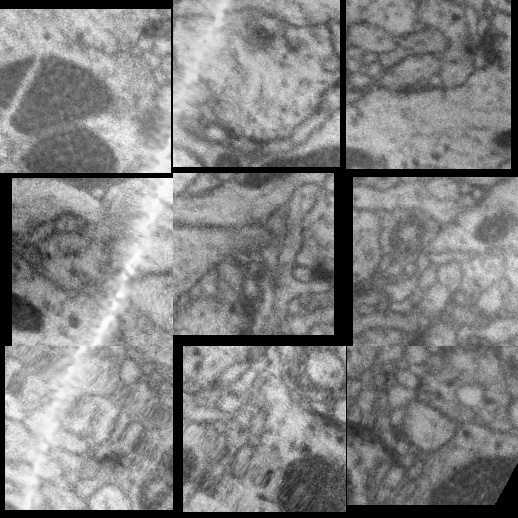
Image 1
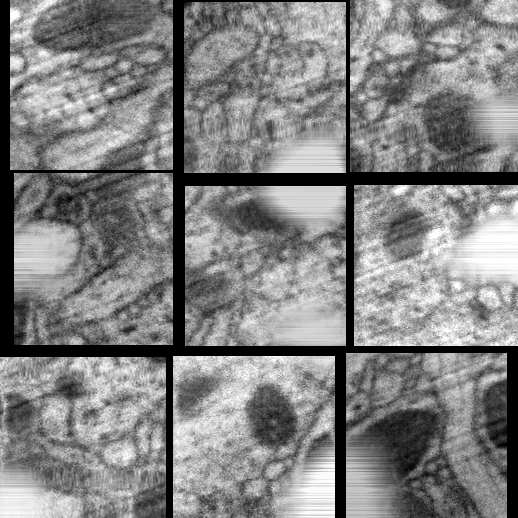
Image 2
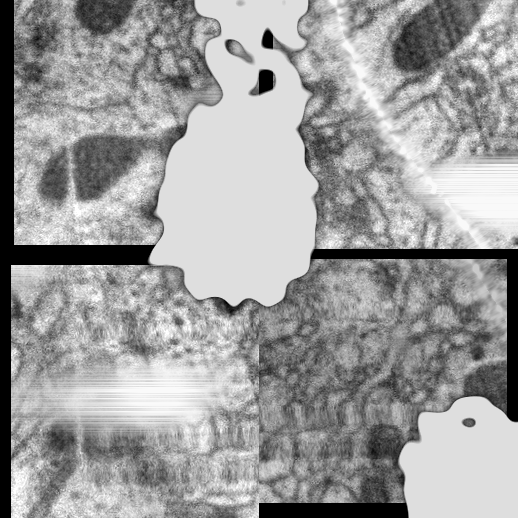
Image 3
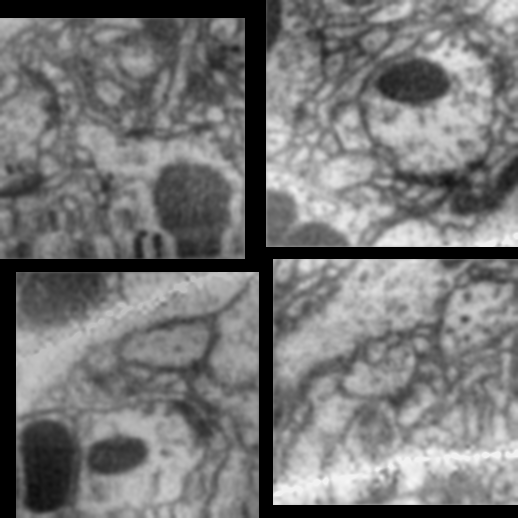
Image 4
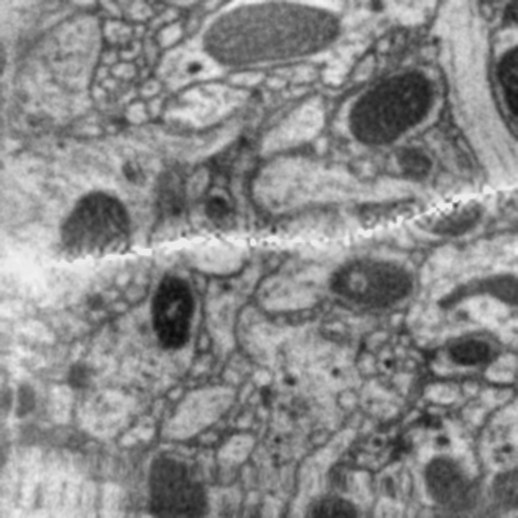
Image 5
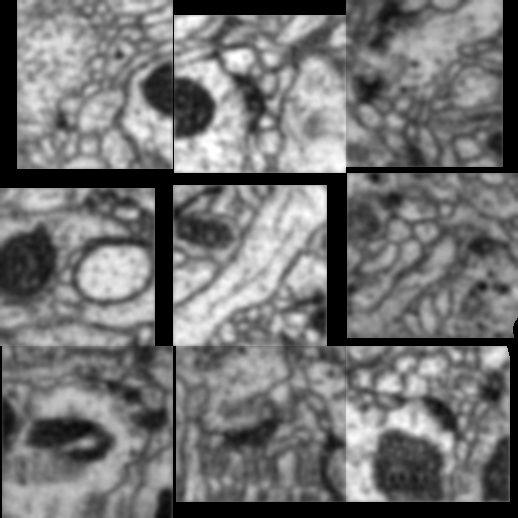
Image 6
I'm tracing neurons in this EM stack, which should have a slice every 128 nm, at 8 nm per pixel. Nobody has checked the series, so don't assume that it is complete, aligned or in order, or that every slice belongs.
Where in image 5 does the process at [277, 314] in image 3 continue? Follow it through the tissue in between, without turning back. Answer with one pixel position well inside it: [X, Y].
[203, 408]

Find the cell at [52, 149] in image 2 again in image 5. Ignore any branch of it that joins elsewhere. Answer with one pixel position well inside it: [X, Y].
[298, 128]

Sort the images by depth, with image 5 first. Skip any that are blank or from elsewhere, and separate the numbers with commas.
5, 2, 3, 1, 4, 6

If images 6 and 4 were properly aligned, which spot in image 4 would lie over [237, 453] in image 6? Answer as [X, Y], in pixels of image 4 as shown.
[10, 213]

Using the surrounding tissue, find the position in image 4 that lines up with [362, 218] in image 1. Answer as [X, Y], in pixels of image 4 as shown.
[327, 431]

